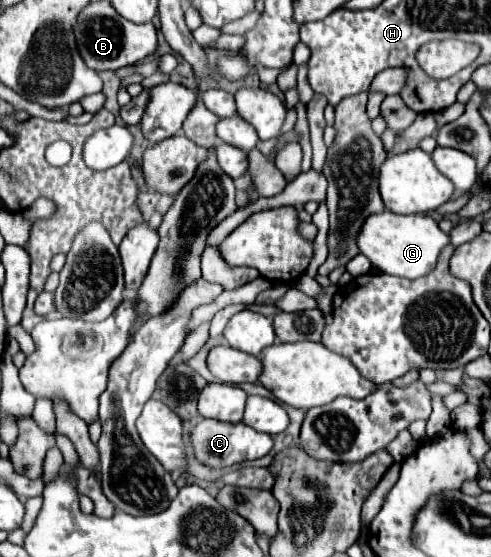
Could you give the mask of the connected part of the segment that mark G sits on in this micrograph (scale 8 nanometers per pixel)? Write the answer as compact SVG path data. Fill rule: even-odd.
M389 210L367 216L357 236L359 252L365 254L375 268L379 268L385 274L403 276L403 278L419 278L431 272L431 268L435 268L437 264L437 256L441 248L447 244L449 244L449 236L441 232L437 222L429 214L401 216Z

